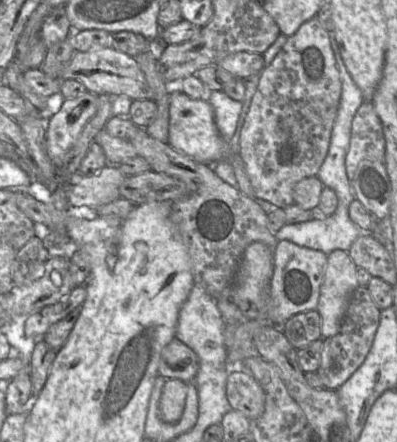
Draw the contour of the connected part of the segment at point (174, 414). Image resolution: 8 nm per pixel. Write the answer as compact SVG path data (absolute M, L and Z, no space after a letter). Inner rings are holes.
M168 379L162 389L159 401L159 417L165 423L175 423L183 415L186 406L188 382Z

